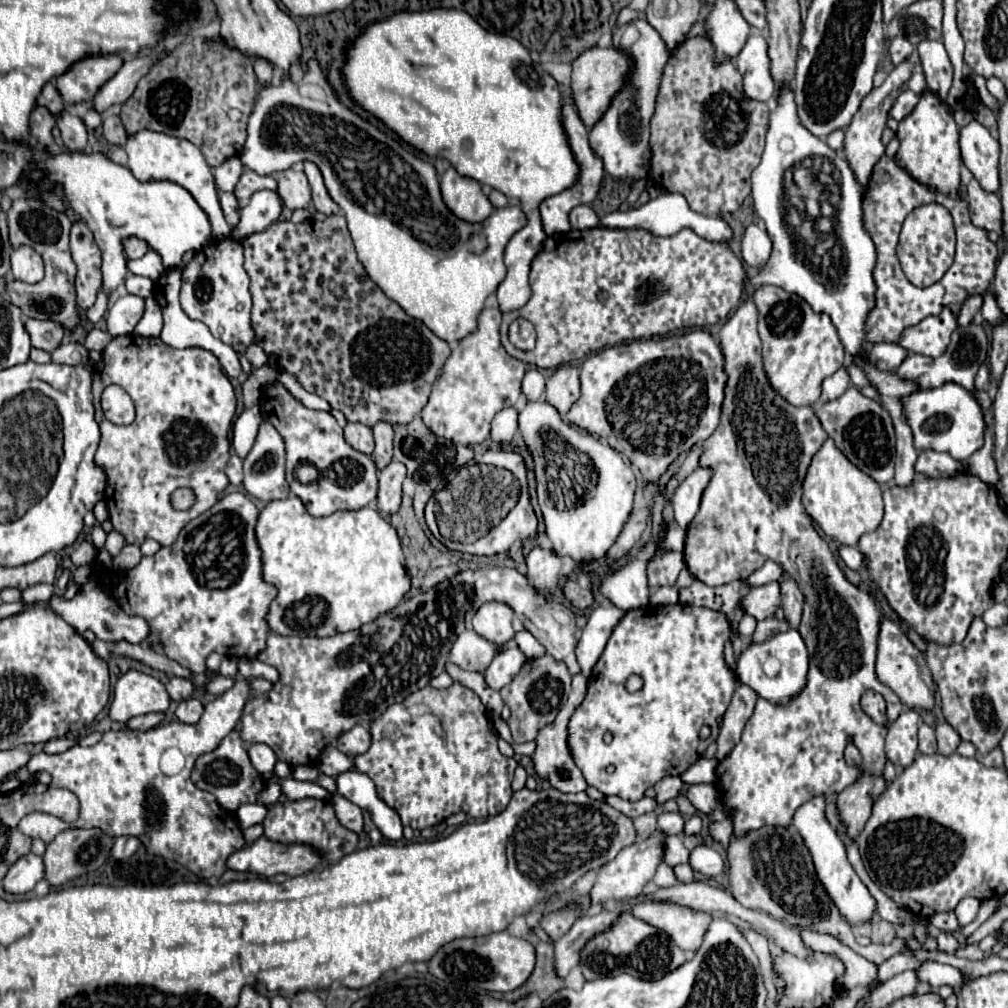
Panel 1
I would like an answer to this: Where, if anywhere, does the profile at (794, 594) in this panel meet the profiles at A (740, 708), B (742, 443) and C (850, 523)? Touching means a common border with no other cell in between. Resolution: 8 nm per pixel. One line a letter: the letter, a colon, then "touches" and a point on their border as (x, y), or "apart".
A: apart
B: touches (801, 592)
C: apart

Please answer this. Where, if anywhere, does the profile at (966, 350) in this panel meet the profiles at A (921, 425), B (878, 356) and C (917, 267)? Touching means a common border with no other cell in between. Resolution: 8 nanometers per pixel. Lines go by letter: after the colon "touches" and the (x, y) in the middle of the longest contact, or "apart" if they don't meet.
A: touches (949, 382)
B: touches (903, 361)
C: apart

